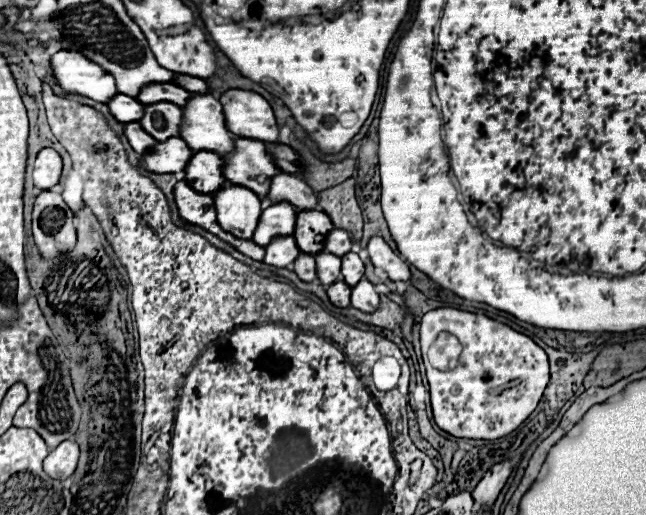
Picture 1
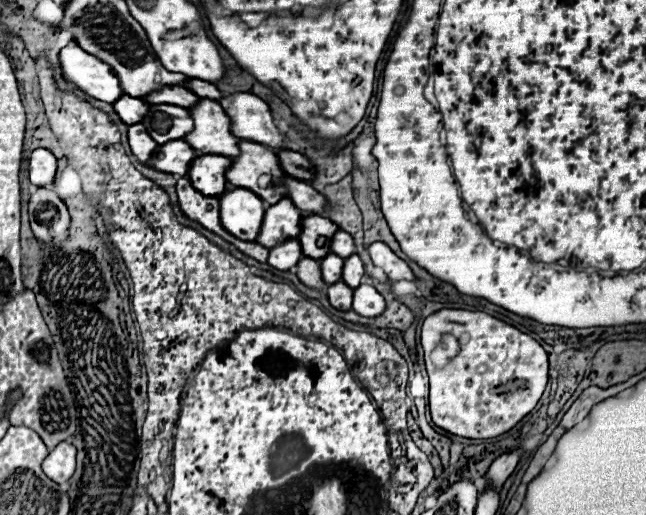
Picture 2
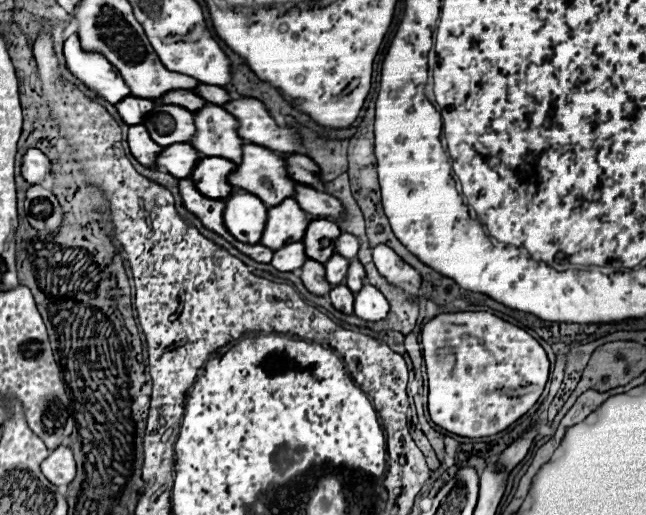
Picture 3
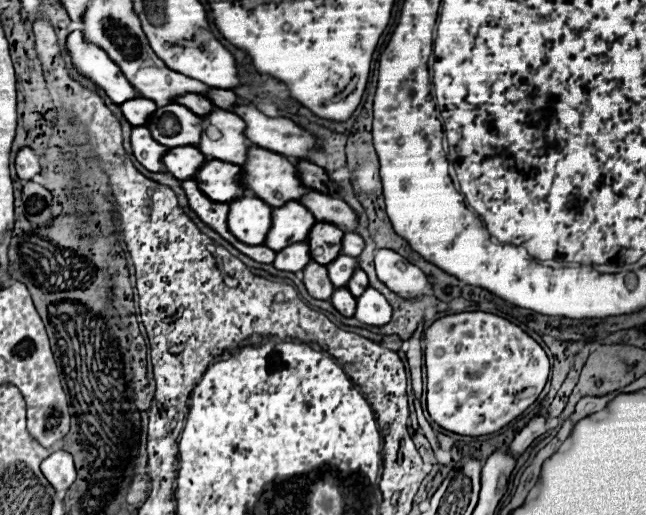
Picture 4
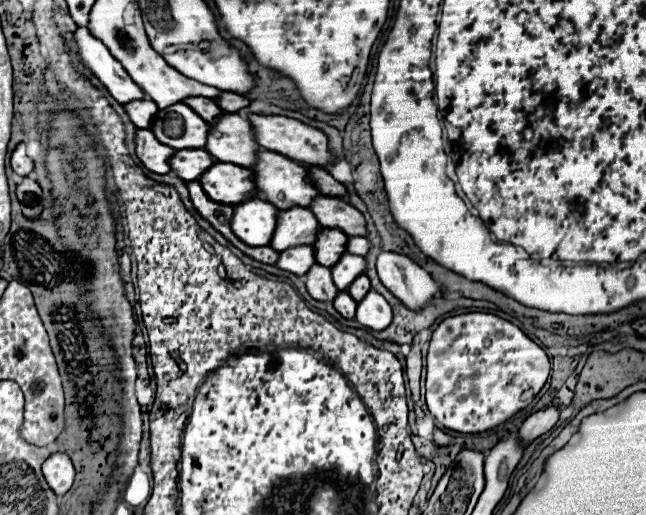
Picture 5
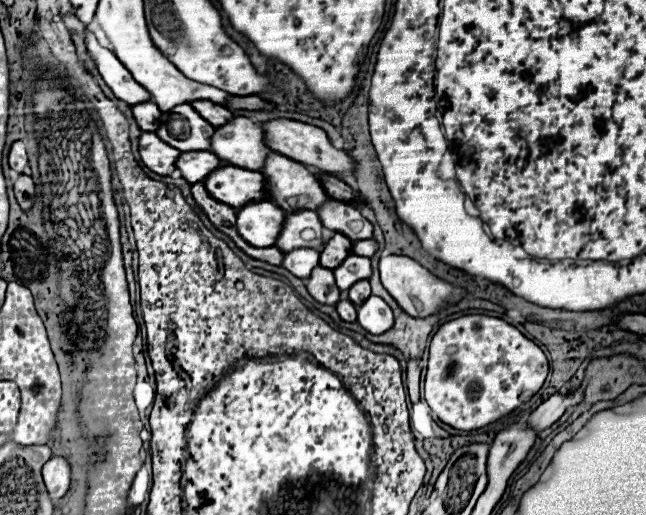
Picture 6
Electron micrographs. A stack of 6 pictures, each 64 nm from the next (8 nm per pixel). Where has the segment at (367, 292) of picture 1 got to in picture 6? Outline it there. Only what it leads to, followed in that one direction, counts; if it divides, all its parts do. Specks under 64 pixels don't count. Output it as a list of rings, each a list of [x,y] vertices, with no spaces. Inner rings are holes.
[[[370,296],[360,308],[358,308],[358,322],[364,330],[370,334],[380,334],[392,328],[394,316],[390,306],[380,296]]]

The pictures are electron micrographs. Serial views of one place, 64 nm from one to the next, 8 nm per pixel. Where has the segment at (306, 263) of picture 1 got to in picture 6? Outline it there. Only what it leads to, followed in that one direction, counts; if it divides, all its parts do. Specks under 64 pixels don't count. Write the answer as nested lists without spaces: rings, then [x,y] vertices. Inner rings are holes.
[[[316,266],[310,274],[310,278],[306,280],[306,286],[308,286],[308,292],[314,300],[318,300],[320,304],[330,304],[334,306],[336,300],[340,298],[340,290],[336,288],[334,284],[334,276],[332,276],[332,270],[328,268],[322,268],[322,266]]]

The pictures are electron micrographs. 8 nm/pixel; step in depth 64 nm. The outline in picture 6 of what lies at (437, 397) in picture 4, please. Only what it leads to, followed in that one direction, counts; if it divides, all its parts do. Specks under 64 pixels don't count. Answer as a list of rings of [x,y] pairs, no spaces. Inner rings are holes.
[[[462,316],[438,328],[430,342],[426,374],[426,402],[440,422],[456,430],[484,428],[532,398],[548,376],[548,358],[516,326],[492,316]]]

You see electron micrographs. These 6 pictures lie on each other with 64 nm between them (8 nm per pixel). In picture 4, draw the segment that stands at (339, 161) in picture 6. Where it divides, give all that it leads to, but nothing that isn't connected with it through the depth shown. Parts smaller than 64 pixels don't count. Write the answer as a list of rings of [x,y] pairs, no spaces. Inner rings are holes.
[[[246,102],[236,104],[232,106],[232,112],[246,122],[246,130],[244,130],[246,138],[260,148],[266,148],[284,156],[308,158],[308,154],[318,144],[318,138],[302,130],[292,120],[270,118],[252,104],[246,104]]]

